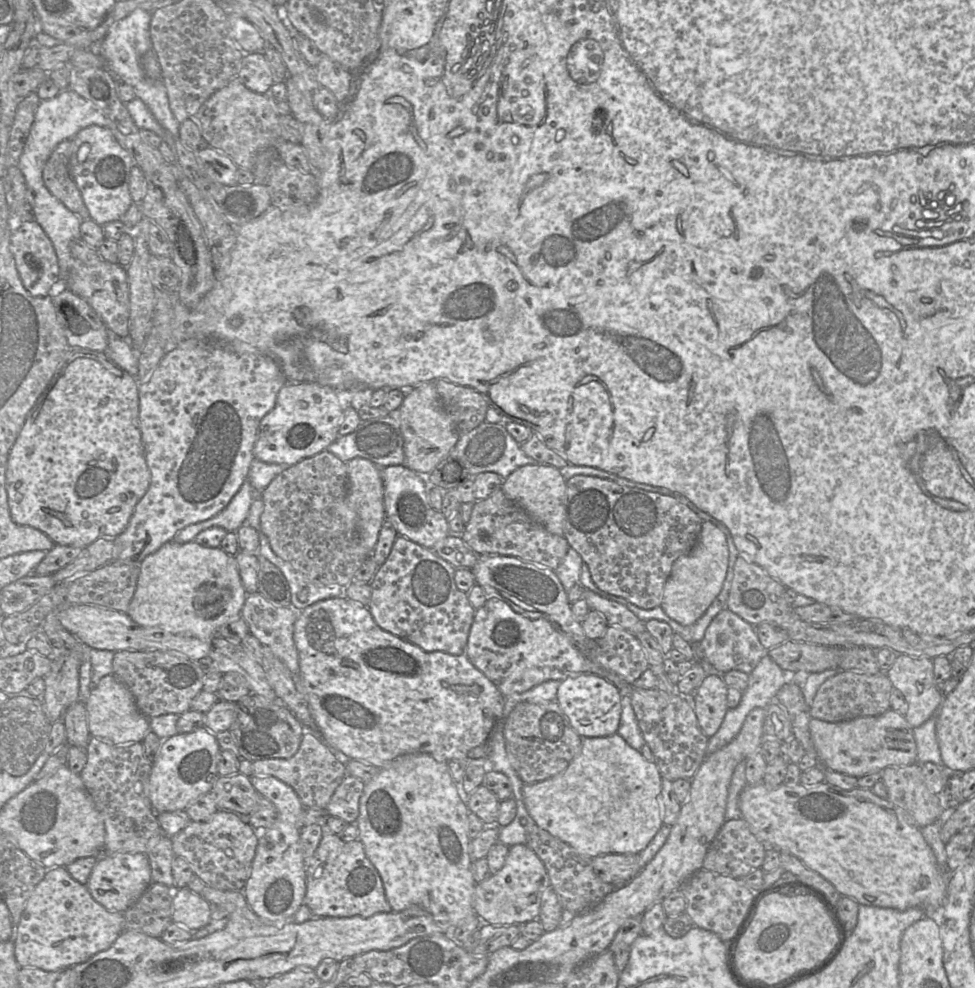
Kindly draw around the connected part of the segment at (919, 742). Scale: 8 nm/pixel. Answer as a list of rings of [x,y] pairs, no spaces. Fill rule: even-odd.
[[[942,694],[942,701],[932,716],[922,725],[913,728],[913,736],[917,747],[916,763],[922,765],[932,762],[940,768],[946,768],[941,758],[940,748],[936,736],[936,722],[941,714],[945,698]]]

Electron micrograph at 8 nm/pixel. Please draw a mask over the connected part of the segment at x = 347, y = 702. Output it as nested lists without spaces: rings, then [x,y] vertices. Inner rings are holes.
[[[347,597],[320,600],[298,612],[294,624],[294,642],[299,655],[300,677],[311,714],[318,726],[319,736],[343,759],[357,759],[380,769],[402,755],[427,753],[440,762],[457,760],[467,765],[490,765],[492,736],[497,724],[501,721],[505,697],[494,683],[470,662],[465,653],[453,655],[443,651],[424,651],[419,646],[383,630],[375,622],[367,606]]]

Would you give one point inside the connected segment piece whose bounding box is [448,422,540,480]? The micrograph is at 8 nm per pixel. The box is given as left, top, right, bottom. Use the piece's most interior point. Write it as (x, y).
(489, 447)

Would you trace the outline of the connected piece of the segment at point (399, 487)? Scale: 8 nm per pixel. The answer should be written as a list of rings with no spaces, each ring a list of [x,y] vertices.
[[[405,465],[388,466],[381,469],[384,484],[384,508],[398,535],[404,536],[421,546],[431,549],[450,534],[448,520],[439,510],[432,508],[428,501],[430,485],[427,477],[419,475]]]

